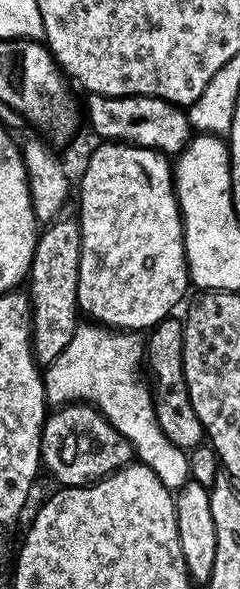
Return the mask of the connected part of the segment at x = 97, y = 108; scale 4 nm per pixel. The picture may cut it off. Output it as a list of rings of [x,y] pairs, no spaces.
[[[95,96],[84,104],[84,120],[102,142],[135,144],[141,148],[156,148],[167,157],[177,157],[190,145],[192,129],[190,117],[179,105],[151,96]]]

